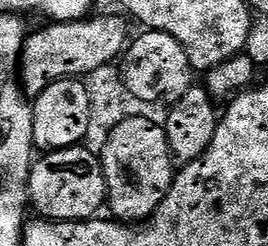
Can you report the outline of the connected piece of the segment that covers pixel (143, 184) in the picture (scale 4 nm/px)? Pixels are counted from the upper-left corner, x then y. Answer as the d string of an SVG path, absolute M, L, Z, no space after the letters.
M132 116L114 127L100 154L104 181L108 187L107 207L120 222L144 222L154 215L166 198L174 179L174 161L168 136L159 124L151 124L146 117Z

